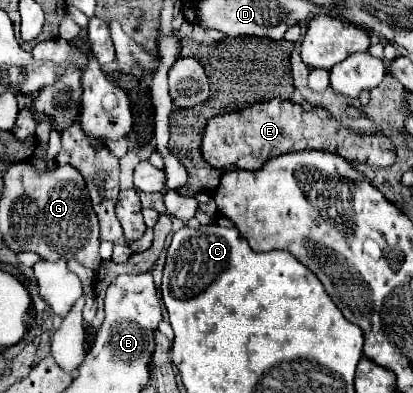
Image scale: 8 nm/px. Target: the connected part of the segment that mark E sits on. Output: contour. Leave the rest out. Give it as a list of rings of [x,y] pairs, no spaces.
[[[271,99],[263,103],[253,103],[243,111],[233,111],[217,115],[207,121],[201,153],[203,159],[217,169],[237,167],[237,169],[259,169],[269,157],[277,157],[289,151],[319,149],[341,155],[349,161],[369,163],[373,167],[391,167],[395,163],[395,147],[391,137],[383,133],[365,133],[343,127],[337,119],[331,117],[327,109],[305,111],[299,103],[285,99]]]

